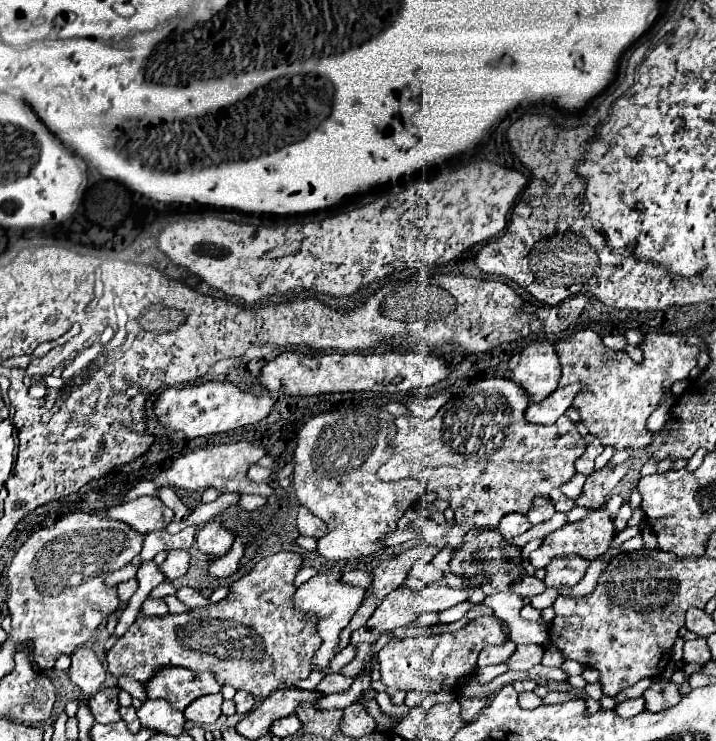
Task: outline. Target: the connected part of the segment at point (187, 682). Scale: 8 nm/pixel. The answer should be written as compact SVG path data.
M165 667L145 683L147 697L161 697L169 701L175 709L183 711L193 699L209 693L219 693L221 685L209 671L195 673L185 671L185 667Z

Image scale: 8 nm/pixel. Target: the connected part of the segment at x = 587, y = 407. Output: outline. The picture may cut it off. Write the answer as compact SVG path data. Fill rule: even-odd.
M591 329L555 343L555 351L563 367L559 387L573 381L583 383L583 391L577 395L573 407L581 411L581 419L589 433L599 437L603 445L613 445L615 449L637 449L649 445L653 439L645 433L649 415L659 407L659 401L671 393L671 385L687 379L691 369L697 367L699 347L689 345L687 335L651 331L645 335L641 349L645 359L643 363L635 363L625 351L615 353L605 347L601 335Z

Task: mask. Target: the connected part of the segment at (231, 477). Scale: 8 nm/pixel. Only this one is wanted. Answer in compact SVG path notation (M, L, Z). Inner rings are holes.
M237 441L229 445L215 445L215 447L205 447L191 451L179 459L173 461L173 465L159 473L153 481L157 487L179 487L183 491L195 493L195 491L205 491L207 487L217 487L221 491L237 491L240 495L257 494L263 497L271 495L271 487L266 483L257 483L247 477L247 471L251 465L255 465L267 451L259 447L257 443L251 441Z

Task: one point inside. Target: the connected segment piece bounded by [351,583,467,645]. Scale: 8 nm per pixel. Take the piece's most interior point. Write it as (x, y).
(404, 604)

